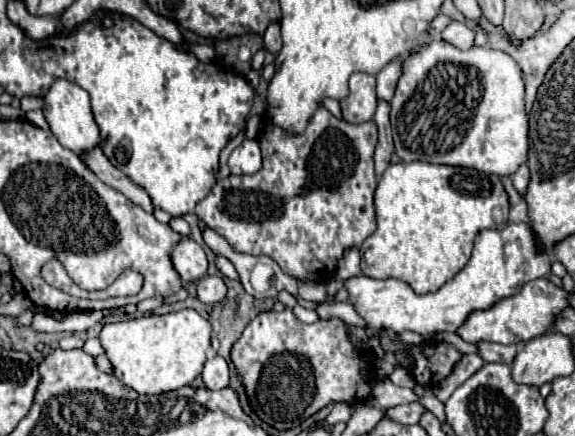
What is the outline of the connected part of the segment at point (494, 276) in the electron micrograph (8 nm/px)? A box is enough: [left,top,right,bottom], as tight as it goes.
[345,222,549,336]

